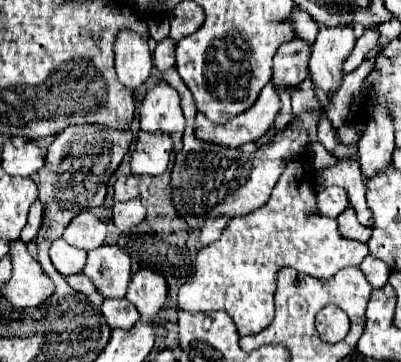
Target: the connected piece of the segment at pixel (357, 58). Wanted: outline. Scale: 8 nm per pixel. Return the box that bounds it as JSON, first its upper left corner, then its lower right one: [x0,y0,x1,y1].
[346,29,378,73]

